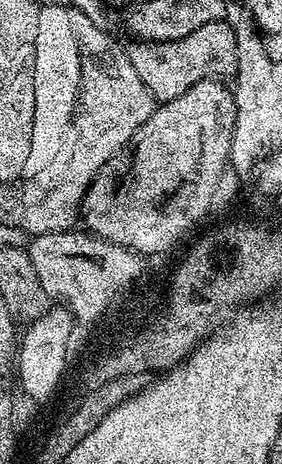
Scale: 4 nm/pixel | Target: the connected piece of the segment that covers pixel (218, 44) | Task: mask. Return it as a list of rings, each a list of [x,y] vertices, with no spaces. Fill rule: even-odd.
[[[225,20],[206,24],[181,40],[167,40],[164,43],[136,41],[132,44],[133,47],[129,46],[127,52],[128,60],[134,65],[134,73],[142,77],[142,83],[153,100],[160,103],[171,103],[182,97],[182,93],[191,91],[195,83],[224,77],[220,75],[231,76],[236,69],[236,29]]]

